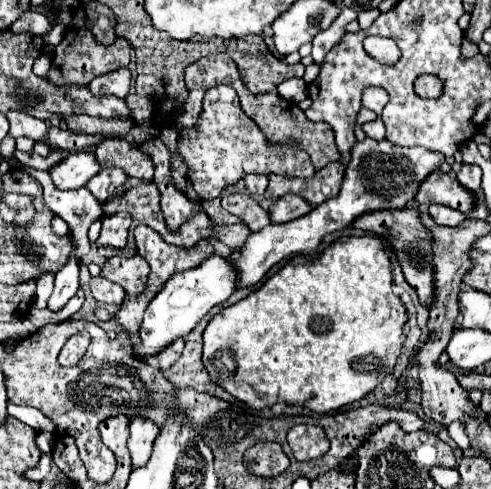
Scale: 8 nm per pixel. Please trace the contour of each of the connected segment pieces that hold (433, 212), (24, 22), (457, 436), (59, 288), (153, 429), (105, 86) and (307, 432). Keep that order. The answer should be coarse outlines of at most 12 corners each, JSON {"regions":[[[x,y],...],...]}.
{"regions":[[[430,206],[428,212],[440,226],[458,226],[466,220],[454,208]],[[36,10],[24,12],[10,32],[46,34],[52,28]],[[458,422],[450,424],[450,438],[462,448],[470,450],[468,436]],[[76,240],[72,252],[56,272],[48,308],[58,312],[80,288]],[[146,418],[130,420],[128,450],[132,470],[150,460],[158,426]],[[118,68],[90,82],[92,94],[124,98],[130,70]],[[314,424],[288,430],[288,444],[298,460],[328,452],[326,432]]]}

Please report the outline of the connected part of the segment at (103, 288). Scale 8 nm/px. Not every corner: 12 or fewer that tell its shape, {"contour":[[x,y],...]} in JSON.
{"contour":[[90,278],[92,296],[98,302],[120,306],[126,292],[118,284]]}

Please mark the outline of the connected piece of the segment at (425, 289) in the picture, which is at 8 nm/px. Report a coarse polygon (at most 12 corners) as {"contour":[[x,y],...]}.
{"contour":[[420,212],[360,216],[354,228],[394,248],[406,282],[426,308],[434,302],[430,230]]}

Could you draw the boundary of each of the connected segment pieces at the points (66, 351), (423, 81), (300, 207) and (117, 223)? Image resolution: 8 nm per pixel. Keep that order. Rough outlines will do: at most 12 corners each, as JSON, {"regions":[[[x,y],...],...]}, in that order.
{"regions":[[[90,335],[70,337],[60,352],[62,366],[76,366],[86,354]],[[420,76],[414,90],[422,98],[438,98],[442,80]],[[298,194],[276,200],[268,212],[274,224],[308,214],[310,202]],[[130,216],[102,220],[98,246],[124,248]]]}

